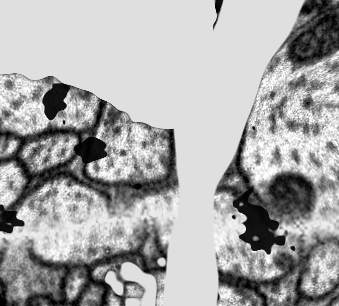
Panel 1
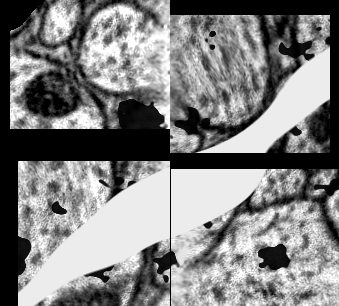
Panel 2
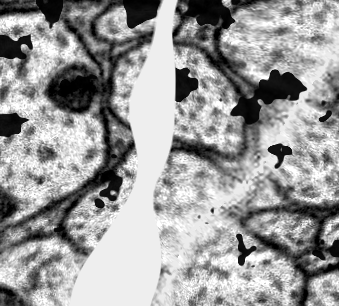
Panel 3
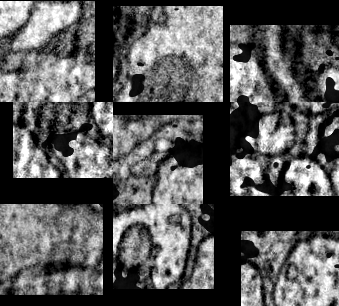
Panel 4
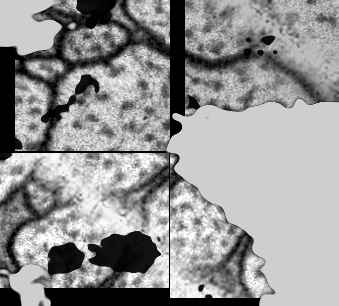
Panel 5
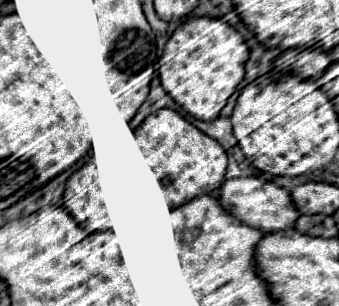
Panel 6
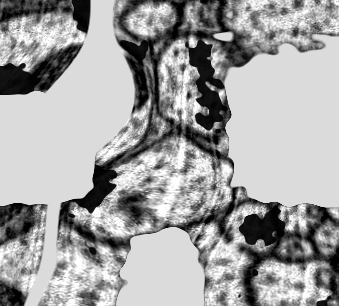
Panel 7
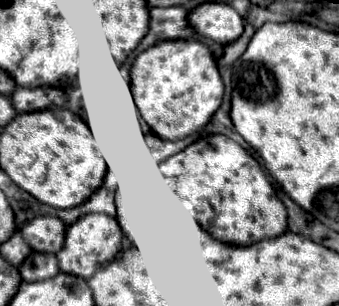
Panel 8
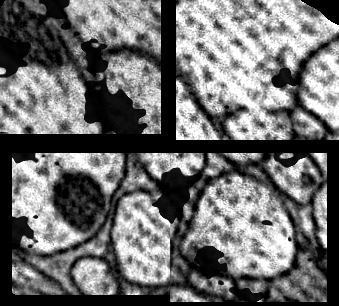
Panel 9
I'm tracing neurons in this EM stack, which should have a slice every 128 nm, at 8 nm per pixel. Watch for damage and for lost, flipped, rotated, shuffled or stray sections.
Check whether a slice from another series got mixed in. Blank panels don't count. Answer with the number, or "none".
4

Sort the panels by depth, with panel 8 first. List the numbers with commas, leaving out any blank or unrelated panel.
8, 6, 7, 9, 2, 3, 1, 5

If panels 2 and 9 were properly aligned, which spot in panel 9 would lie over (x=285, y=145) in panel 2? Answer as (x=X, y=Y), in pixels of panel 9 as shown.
(x=269, y=170)

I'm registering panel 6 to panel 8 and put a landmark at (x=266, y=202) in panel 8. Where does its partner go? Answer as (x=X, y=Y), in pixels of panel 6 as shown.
(x=81, y=182)

